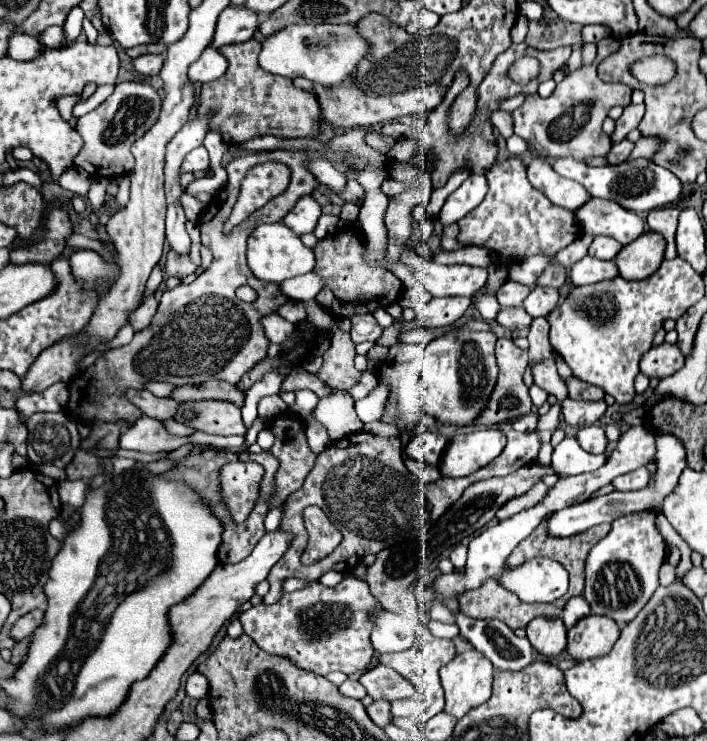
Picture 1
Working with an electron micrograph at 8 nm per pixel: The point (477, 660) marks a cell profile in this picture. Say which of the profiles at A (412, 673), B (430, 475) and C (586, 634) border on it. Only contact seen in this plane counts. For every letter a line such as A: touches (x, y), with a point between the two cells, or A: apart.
A: touches (441, 682)
B: apart
C: apart

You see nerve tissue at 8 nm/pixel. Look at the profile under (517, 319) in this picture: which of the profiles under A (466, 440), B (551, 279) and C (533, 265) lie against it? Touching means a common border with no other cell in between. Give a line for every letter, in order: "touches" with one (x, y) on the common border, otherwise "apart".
A: apart
B: apart
C: apart

